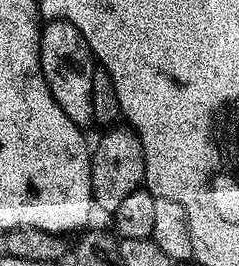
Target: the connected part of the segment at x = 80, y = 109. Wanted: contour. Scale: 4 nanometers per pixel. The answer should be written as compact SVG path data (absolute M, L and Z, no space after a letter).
M49 21L41 30L41 74L59 107L71 119L71 123L82 127L94 124L92 117L92 77L95 72L93 52L87 47L83 35L71 23Z

